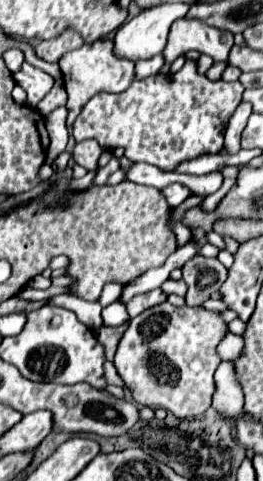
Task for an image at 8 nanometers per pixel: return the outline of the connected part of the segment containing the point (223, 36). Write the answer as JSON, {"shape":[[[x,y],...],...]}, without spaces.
{"shape":[[[184,16],[170,26],[168,42],[162,54],[168,64],[190,50],[208,54],[214,62],[226,62],[232,44],[234,36],[228,30],[216,30],[212,26],[204,26],[204,22],[196,22],[196,18]]]}

